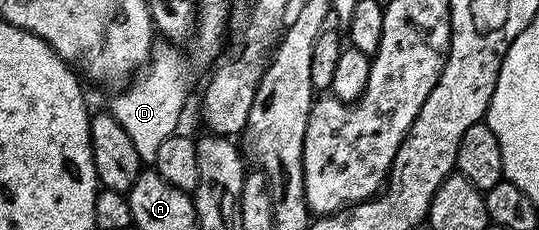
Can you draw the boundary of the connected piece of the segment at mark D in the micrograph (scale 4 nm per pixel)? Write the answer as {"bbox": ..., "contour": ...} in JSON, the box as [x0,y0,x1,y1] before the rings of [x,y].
{"bbox":[111,42,193,162],"contour":[[[169,42],[158,43],[148,64],[136,73],[132,83],[121,90],[126,92],[119,93],[111,105],[115,122],[119,122],[123,130],[127,130],[142,162],[152,162],[163,138],[178,131],[181,111],[184,110],[185,103],[189,100],[189,91],[193,88],[193,68],[189,65],[188,58],[177,48],[180,47]]]}

